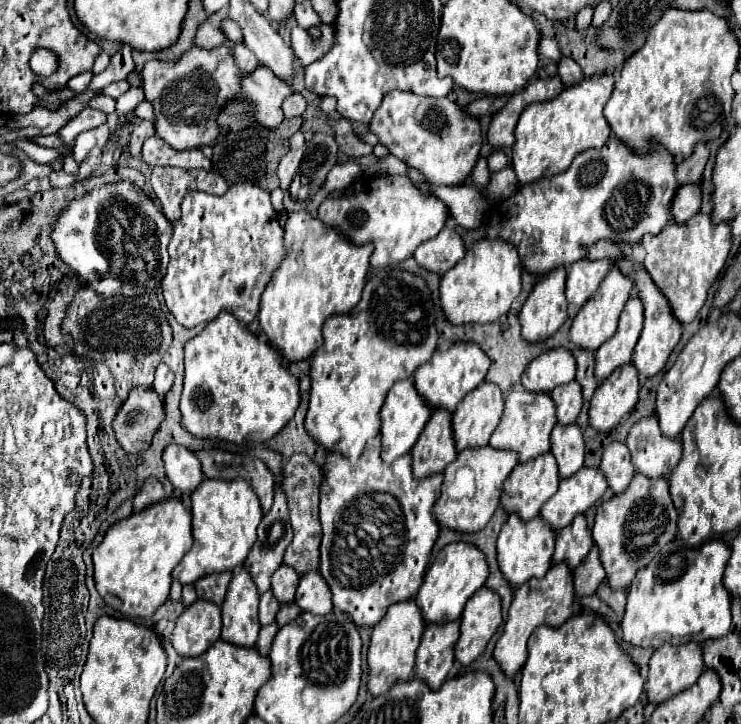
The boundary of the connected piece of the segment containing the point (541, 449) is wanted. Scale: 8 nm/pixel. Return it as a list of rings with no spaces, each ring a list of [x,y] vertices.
[[[511,391],[505,395],[505,411],[501,423],[491,435],[489,445],[493,449],[509,449],[519,453],[519,461],[535,459],[549,451],[549,435],[555,427],[555,405],[551,395],[547,393],[531,393],[531,391]]]

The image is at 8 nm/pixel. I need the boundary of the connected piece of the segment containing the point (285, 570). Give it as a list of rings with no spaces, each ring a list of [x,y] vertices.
[[[281,565],[271,577],[271,591],[279,603],[291,603],[297,585],[299,585],[299,575],[289,565]]]

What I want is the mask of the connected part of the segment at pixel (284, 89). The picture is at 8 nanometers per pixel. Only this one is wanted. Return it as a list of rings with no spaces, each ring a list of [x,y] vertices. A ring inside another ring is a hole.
[[[257,67],[253,75],[243,75],[241,85],[243,85],[243,89],[241,89],[239,97],[229,101],[227,107],[221,111],[221,117],[217,117],[219,125],[229,131],[239,131],[239,129],[253,125],[253,119],[255,119],[255,121],[261,121],[263,127],[277,127],[283,121],[281,103],[293,93],[291,85],[287,81],[281,81],[267,67]]]

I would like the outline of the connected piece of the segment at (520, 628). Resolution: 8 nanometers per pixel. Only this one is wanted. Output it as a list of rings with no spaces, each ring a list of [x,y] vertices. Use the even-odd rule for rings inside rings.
[[[553,563],[549,573],[541,577],[541,581],[527,581],[525,585],[519,585],[513,595],[511,611],[503,629],[503,635],[499,637],[495,645],[493,657],[501,665],[501,669],[507,675],[515,675],[527,659],[527,641],[537,625],[549,625],[559,627],[573,615],[573,601],[575,601],[575,589],[573,589],[573,575],[571,569],[565,563]]]

